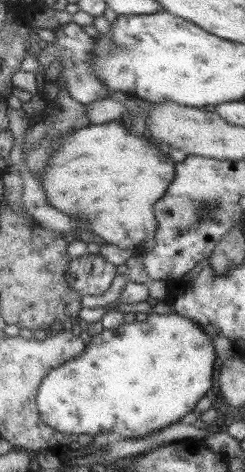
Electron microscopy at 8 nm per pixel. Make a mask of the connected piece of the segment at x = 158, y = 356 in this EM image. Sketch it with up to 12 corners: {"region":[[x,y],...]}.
{"region":[[149,313],[51,369],[41,419],[141,438],[213,387],[203,325]]}

